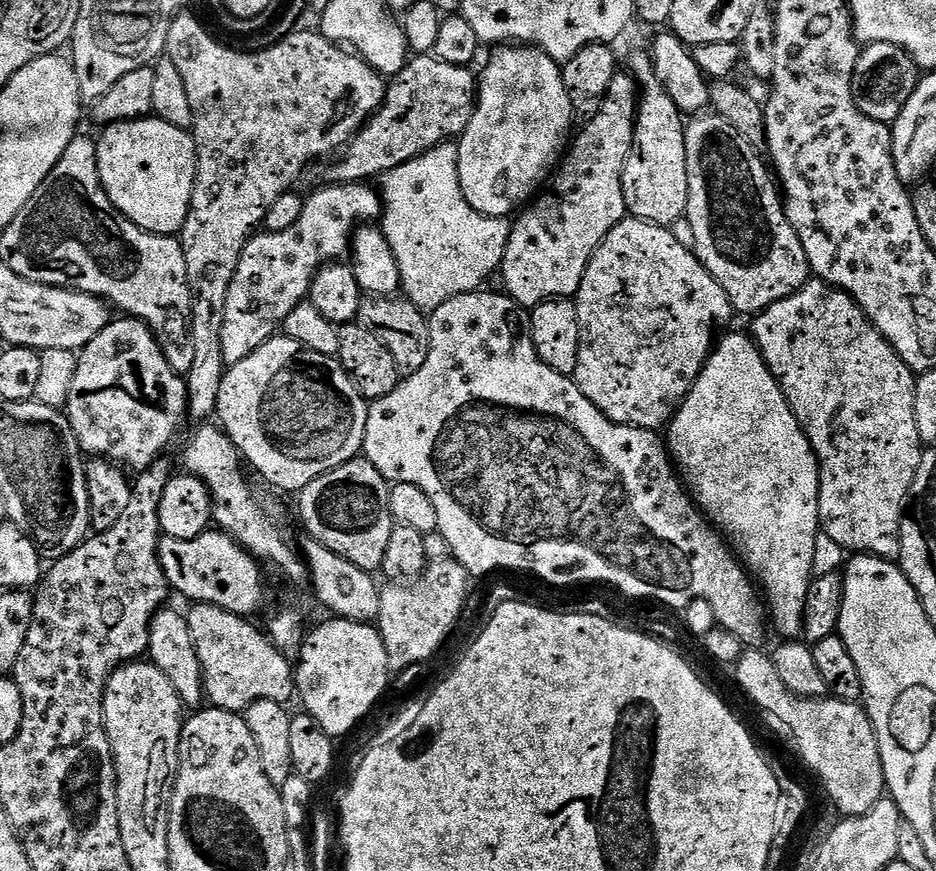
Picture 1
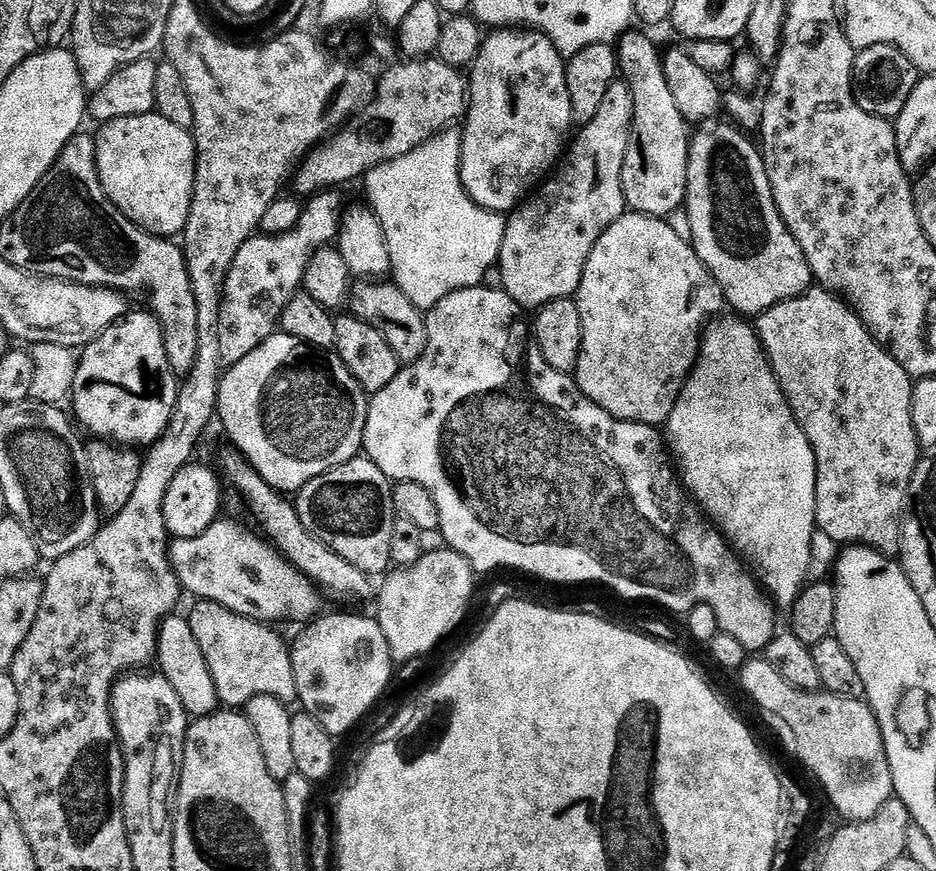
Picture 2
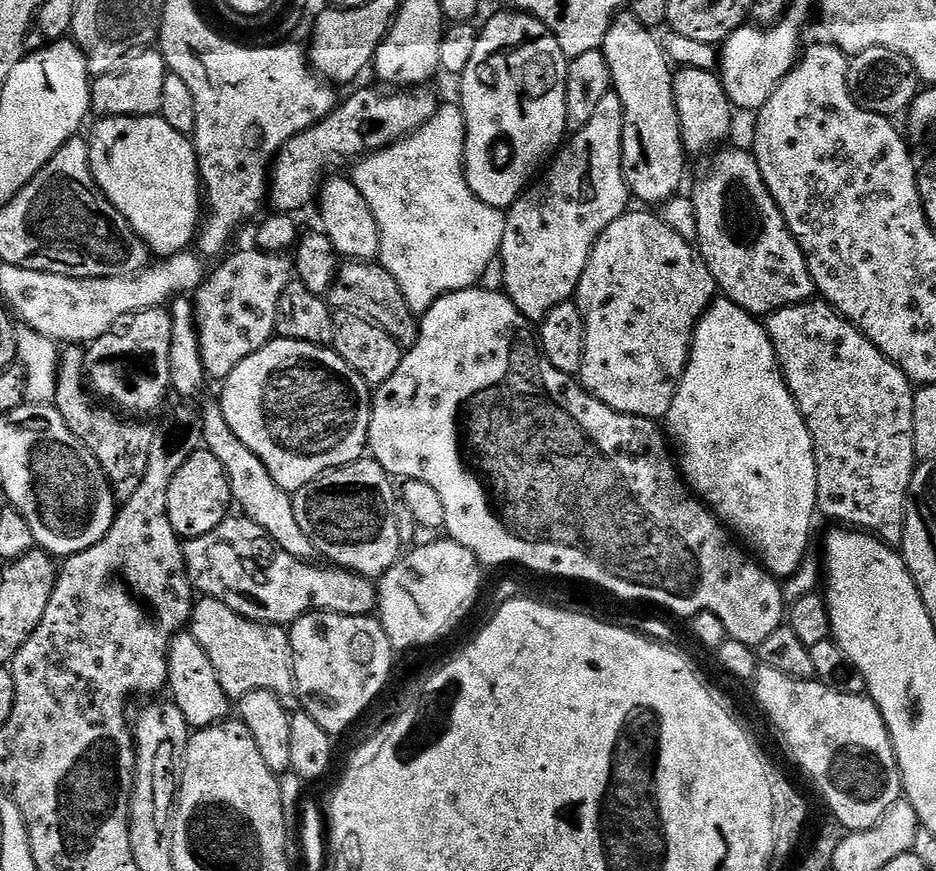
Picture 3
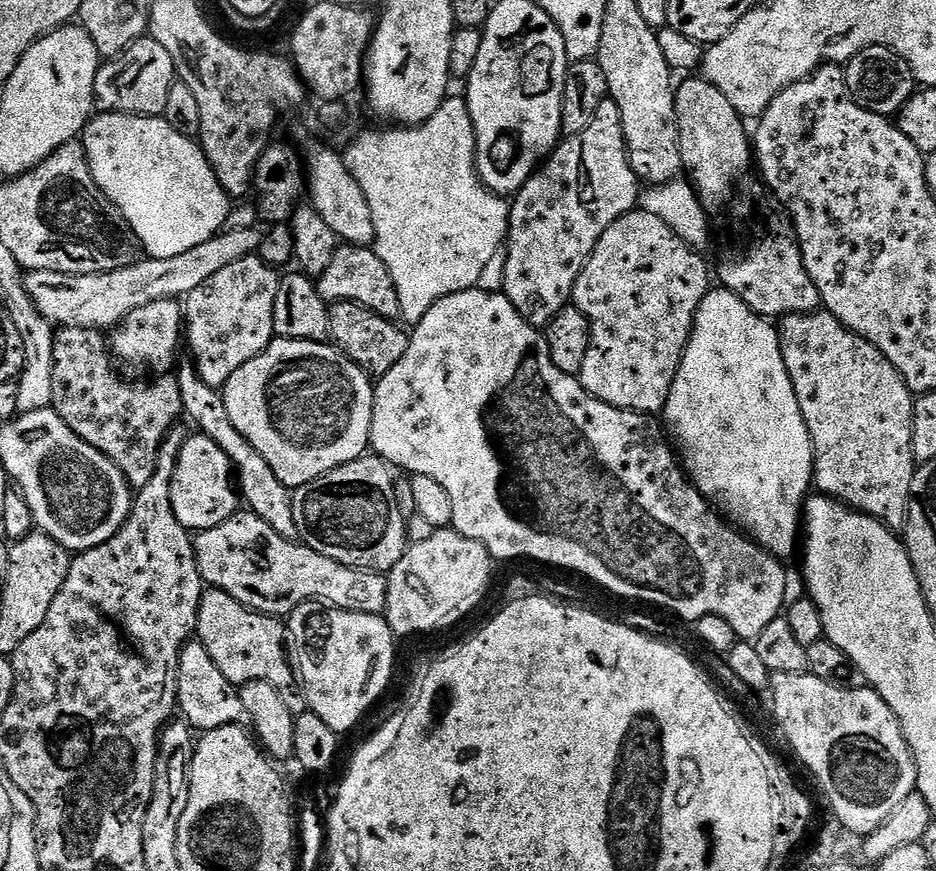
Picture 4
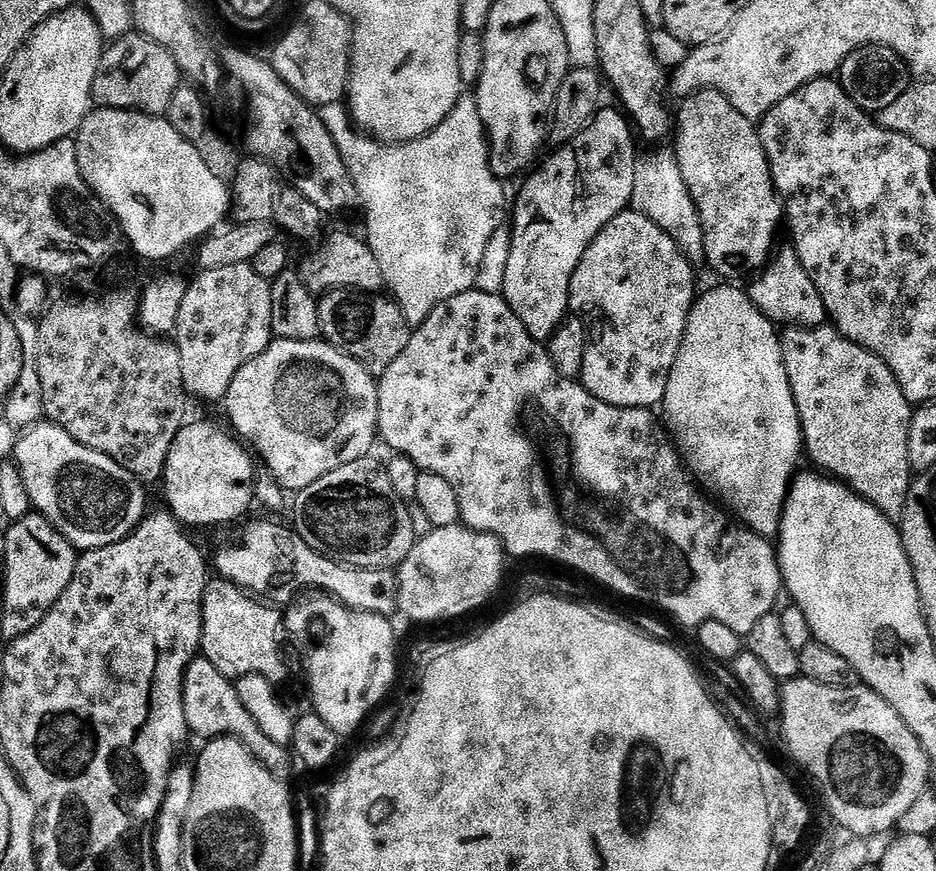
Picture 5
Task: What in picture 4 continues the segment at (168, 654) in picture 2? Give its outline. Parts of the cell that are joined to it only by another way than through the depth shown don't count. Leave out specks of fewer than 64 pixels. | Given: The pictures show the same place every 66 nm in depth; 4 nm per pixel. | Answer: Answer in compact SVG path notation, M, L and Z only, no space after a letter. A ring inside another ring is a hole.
M189 642L180 651L176 671L176 703L179 715L185 716L181 717L189 729L200 734L218 730L222 726L240 724L246 716L237 685L230 683L222 674L222 670L214 666L206 646L199 642Z

